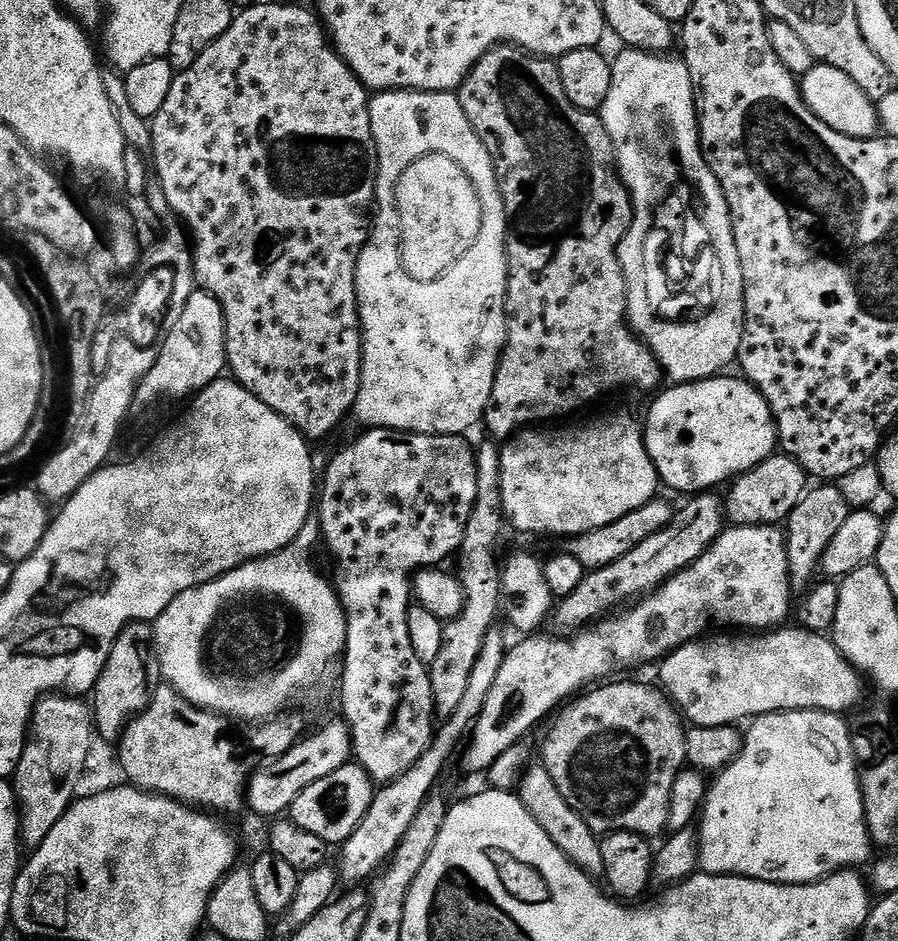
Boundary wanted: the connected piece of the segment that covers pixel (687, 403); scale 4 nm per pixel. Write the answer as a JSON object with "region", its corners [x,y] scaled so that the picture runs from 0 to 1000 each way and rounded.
{"region":[[[815,397],[775,404],[771,408],[753,408],[744,410],[748,411],[744,413],[741,411],[729,422],[732,425],[722,438],[722,447],[716,447],[717,473],[728,491],[731,505],[753,523],[784,525],[797,521],[801,514],[810,515],[816,508],[834,502],[865,479],[864,448],[860,445],[855,428],[839,408],[827,402],[818,404],[811,399]]]}

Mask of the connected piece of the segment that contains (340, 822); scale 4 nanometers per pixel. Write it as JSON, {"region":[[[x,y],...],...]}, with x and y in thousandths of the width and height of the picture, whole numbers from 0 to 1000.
{"region":[[[389,810],[381,813],[372,823],[363,823],[354,831],[341,835],[332,848],[327,848],[323,860],[323,869],[336,882],[345,882],[345,886],[354,886],[367,899],[382,898],[383,894],[394,886],[399,874],[412,861],[412,852],[416,845],[416,831],[402,812]]]}

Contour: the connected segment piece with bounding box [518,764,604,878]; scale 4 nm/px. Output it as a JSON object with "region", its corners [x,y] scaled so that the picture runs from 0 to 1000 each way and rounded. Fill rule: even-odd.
{"region":[[[604,812],[589,815],[580,825],[577,845],[579,851],[586,857],[586,861],[590,862],[591,868],[599,874],[604,882],[608,883],[612,893],[621,899],[621,903],[626,903],[626,908],[630,908],[645,923],[656,931],[671,932],[670,905],[665,885],[659,884],[647,867],[626,848],[626,844],[622,844],[620,835],[617,834],[616,827]]]}

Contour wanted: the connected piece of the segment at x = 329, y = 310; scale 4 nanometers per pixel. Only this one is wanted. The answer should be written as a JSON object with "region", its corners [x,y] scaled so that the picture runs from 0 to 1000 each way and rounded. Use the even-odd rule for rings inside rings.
{"region":[[[285,4],[282,9],[274,10],[273,13],[264,12],[258,18],[256,32],[252,32],[252,36],[247,36],[247,40],[234,45],[234,49],[229,49],[229,53],[225,53],[225,57],[220,57],[220,66],[216,66],[216,70],[193,80],[189,100],[185,100],[185,108],[180,112],[180,117],[176,117],[176,121],[170,123],[167,129],[167,135],[169,135],[169,166],[167,162],[167,170],[171,175],[171,186],[178,190],[178,197],[185,206],[188,222],[193,226],[197,225],[209,237],[210,243],[208,242],[208,245],[212,248],[212,262],[214,266],[214,292],[217,301],[226,309],[234,311],[247,325],[247,334],[252,342],[253,390],[256,392],[257,399],[263,407],[268,408],[274,414],[278,414],[278,419],[283,419],[283,423],[296,427],[296,431],[301,431],[301,436],[305,436],[318,448],[326,451],[335,461],[347,470],[363,467],[382,448],[383,441],[386,438],[389,441],[395,435],[396,423],[401,413],[401,394],[403,393],[405,368],[401,356],[401,330],[396,324],[396,273],[400,272],[406,259],[411,258],[412,255],[412,251],[410,251],[410,228],[414,225],[414,216],[419,213],[419,199],[421,199],[419,190],[419,152],[412,134],[411,105],[411,95],[405,92],[405,88],[393,79],[386,66],[379,61],[379,56],[374,54],[361,27],[356,24],[355,16],[349,10],[346,13],[345,10],[333,9],[330,4]]]}

